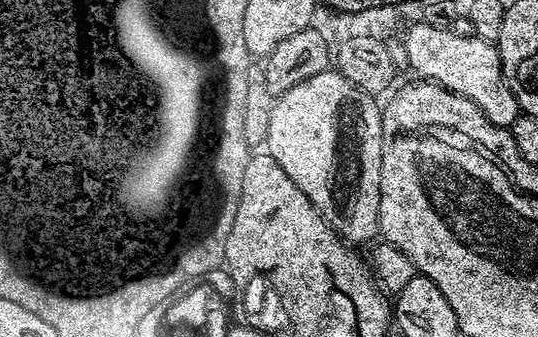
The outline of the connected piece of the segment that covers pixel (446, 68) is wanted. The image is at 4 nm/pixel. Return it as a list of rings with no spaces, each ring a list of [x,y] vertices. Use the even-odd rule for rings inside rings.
[[[415,21],[409,25],[411,27],[404,33],[404,40],[407,47],[407,64],[409,69],[411,68],[418,74],[415,76],[432,83],[438,83],[444,89],[448,89],[460,97],[468,97],[468,101],[475,103],[488,117],[488,121],[492,121],[492,125],[510,129],[520,116],[520,112],[516,97],[510,86],[506,84],[497,46],[491,40],[481,39],[479,35],[457,36],[449,27],[433,27],[430,24]]]

